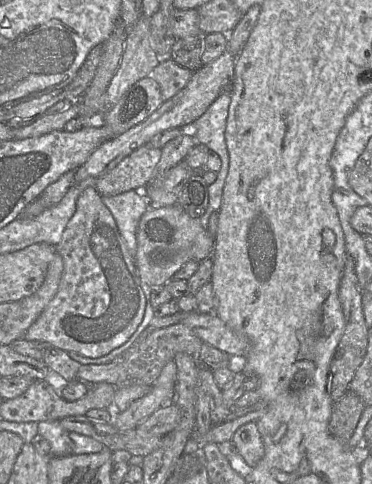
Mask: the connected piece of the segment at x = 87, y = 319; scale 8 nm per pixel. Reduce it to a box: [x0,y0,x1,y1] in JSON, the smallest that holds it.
[23,187,146,357]

